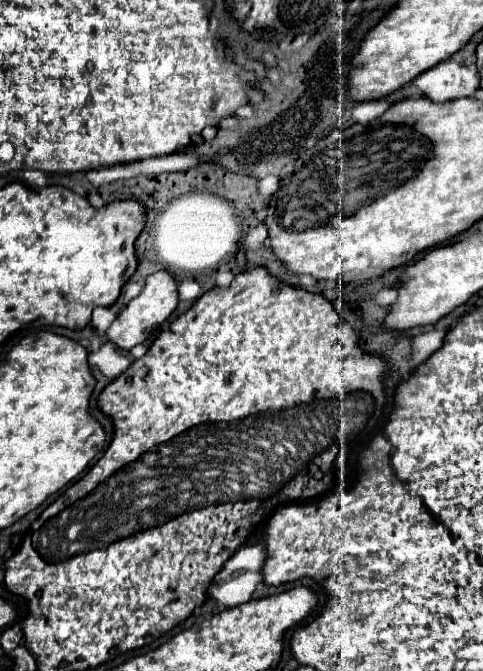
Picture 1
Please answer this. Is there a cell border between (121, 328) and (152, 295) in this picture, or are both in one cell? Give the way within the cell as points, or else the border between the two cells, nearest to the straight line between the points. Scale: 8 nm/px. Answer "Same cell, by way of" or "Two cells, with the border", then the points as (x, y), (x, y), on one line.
Same cell, by way of (135, 306)

